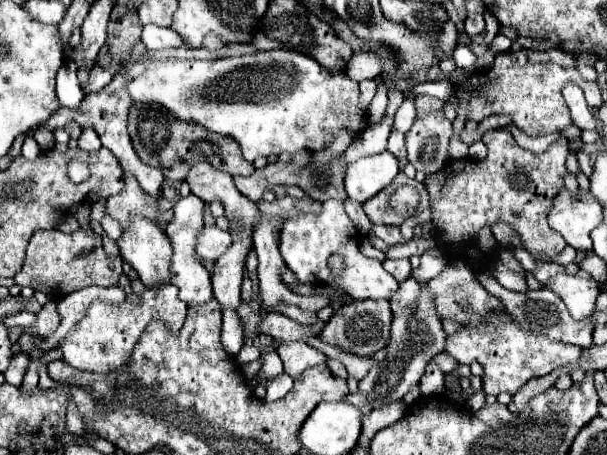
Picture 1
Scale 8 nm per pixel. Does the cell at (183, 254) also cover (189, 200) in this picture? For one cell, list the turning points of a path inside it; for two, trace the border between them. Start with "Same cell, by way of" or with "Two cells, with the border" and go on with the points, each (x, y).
Same cell, by way of (185, 227)

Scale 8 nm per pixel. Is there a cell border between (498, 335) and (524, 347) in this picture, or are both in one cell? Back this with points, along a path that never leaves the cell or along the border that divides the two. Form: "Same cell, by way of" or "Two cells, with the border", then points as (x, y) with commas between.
Same cell, by way of (513, 338)

